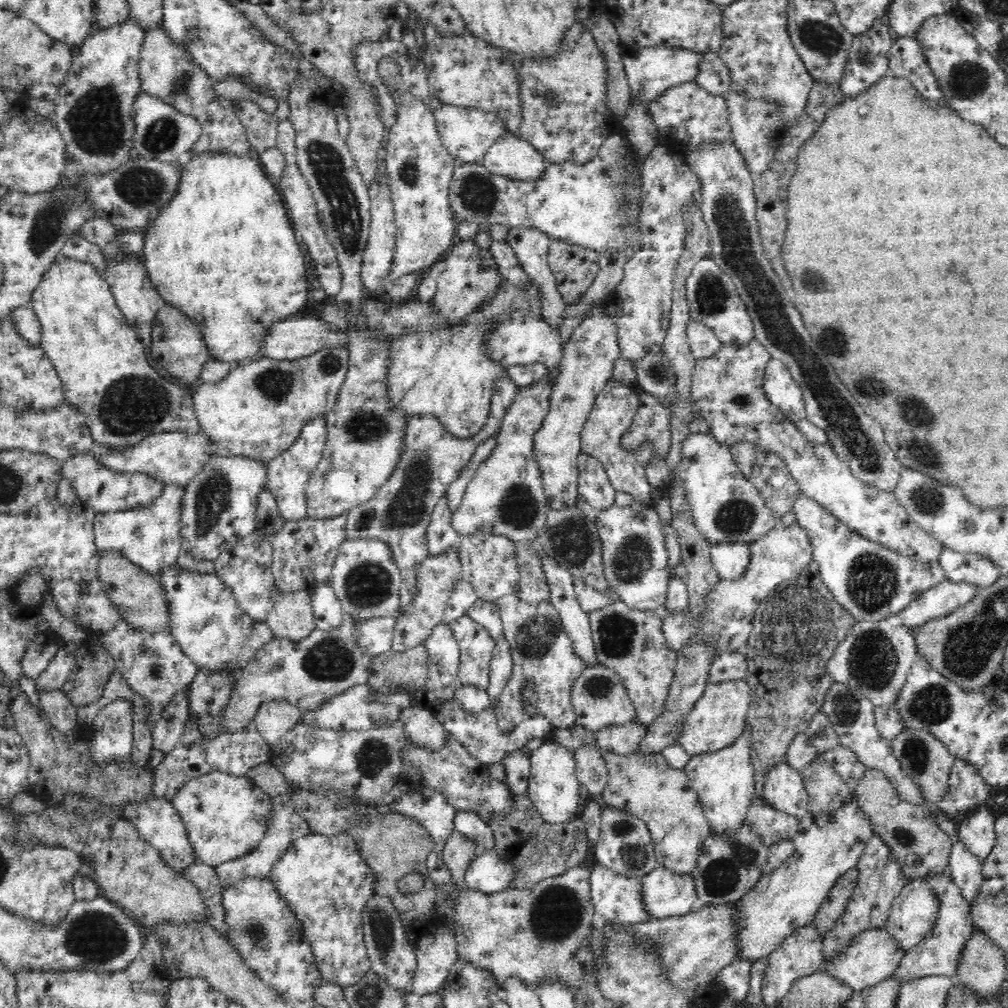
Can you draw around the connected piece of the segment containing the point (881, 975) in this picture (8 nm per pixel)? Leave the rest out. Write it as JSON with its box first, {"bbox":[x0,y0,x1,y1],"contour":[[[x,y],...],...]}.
{"bbox":[822,927,905,992],"contour":[[[870,927],[857,933],[842,948],[828,955],[822,970],[840,984],[852,987],[855,992],[866,991],[890,979],[904,955],[905,952],[900,950],[885,927]]]}

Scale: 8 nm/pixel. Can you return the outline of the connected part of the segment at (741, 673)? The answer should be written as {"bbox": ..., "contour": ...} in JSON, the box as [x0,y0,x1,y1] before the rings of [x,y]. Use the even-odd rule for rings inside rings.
{"bbox":[709,650,748,684],"contour":[[[745,650],[723,654],[714,657],[709,672],[709,684],[724,684],[727,682],[740,682],[745,680],[748,672],[748,663],[745,660]]]}

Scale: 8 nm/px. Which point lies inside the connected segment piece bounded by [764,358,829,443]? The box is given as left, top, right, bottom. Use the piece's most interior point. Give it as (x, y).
(783, 390)

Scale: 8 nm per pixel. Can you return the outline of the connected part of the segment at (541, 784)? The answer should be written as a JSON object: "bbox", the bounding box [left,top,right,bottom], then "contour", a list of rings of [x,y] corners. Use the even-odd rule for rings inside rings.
{"bbox":[528,742,582,825],"contour":[[[546,742],[538,750],[532,751],[531,768],[528,798],[533,801],[542,818],[554,825],[576,820],[582,802],[581,783],[576,775],[575,758],[567,751],[567,747],[558,742]]]}

